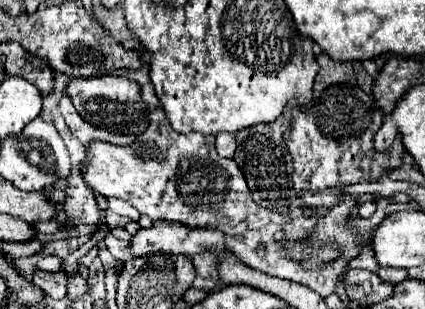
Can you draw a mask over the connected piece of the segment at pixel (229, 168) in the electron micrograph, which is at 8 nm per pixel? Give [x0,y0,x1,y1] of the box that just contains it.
[81,108,289,236]

